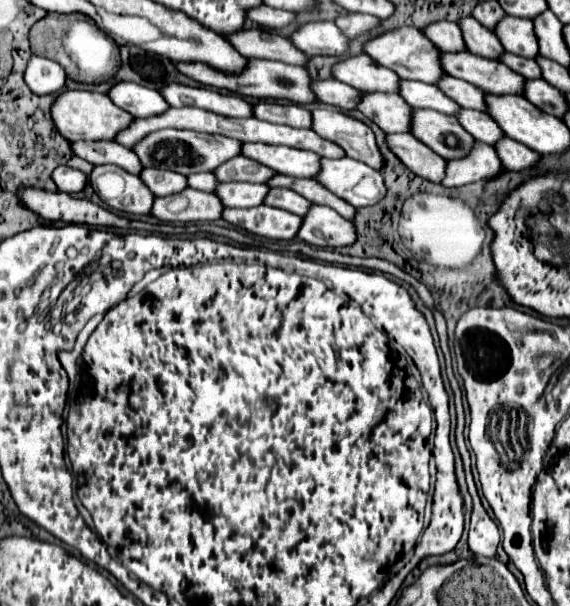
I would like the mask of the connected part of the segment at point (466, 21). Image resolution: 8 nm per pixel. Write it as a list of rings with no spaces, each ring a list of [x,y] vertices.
[[[463,16],[463,20],[459,20],[457,24],[463,32],[463,40],[471,54],[477,54],[489,60],[497,60],[503,54],[503,46],[497,40],[497,36],[491,30],[483,28],[473,16]]]

